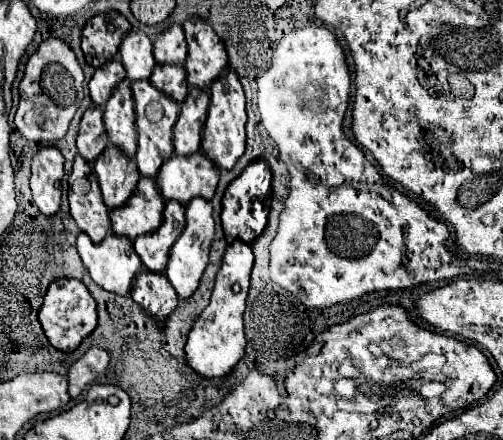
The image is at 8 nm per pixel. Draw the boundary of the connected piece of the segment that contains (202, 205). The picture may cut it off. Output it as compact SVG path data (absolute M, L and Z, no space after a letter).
M193 198L185 208L185 230L171 246L169 264L165 268L165 276L169 278L171 286L179 294L179 298L189 298L197 290L199 280L203 276L203 270L209 262L209 248L213 242L213 234L215 234L215 222L211 216L211 204L207 200Z

